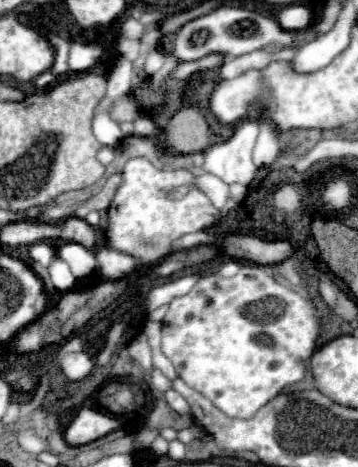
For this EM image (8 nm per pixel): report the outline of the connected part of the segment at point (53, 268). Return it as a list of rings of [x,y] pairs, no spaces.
[[[54,257],[50,261],[48,273],[50,273],[50,279],[52,279],[54,287],[60,289],[60,291],[70,291],[76,285],[76,277],[72,275],[70,267],[60,257]]]

